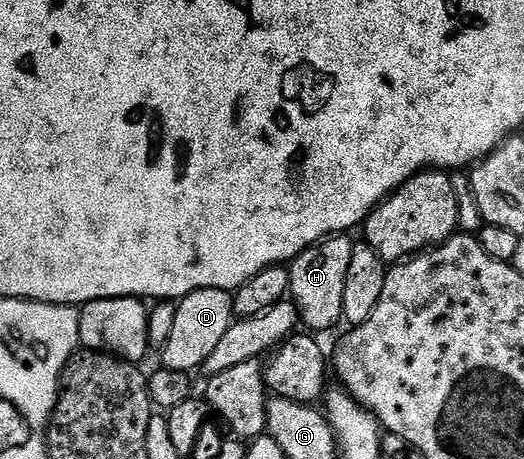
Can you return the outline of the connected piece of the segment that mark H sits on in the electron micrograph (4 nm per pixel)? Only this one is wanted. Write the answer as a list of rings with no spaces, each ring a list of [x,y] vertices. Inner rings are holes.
[[[348,234],[323,238],[321,242],[306,248],[290,263],[290,298],[296,303],[300,322],[308,325],[305,327],[309,331],[332,330],[336,325],[341,325],[344,317],[342,299],[346,293],[346,271],[350,268],[350,256],[354,253],[354,242],[350,239]]]

